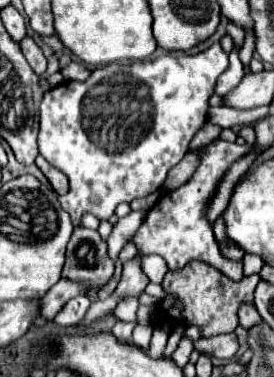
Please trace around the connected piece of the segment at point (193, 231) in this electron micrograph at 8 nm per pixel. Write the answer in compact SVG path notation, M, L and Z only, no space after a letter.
M221 139L215 141L213 145L209 145L201 157L201 165L197 167L195 175L185 185L181 185L179 189L167 193L165 199L159 199L157 205L147 213L141 229L133 237L133 243L137 245L139 253L161 255L167 261L169 269L181 269L191 259L201 259L201 261L217 267L223 275L231 277L233 281L239 281L243 277L241 261L225 259L225 255L221 255L221 249L217 247L213 227L211 227L205 211L209 209L209 199L213 199L213 195L217 193L217 187L219 187L221 179L225 177L225 171L237 159L249 155L255 149L257 147L249 145L249 143L237 145L237 143L227 143Z

